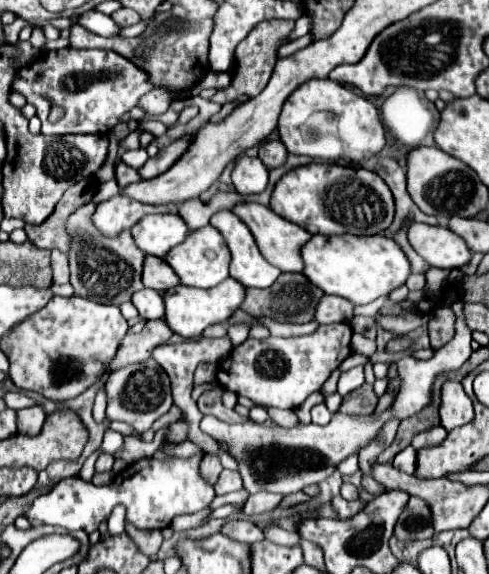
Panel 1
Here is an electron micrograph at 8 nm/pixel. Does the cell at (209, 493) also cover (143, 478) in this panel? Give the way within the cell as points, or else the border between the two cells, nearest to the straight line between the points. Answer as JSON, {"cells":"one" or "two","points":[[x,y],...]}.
{"cells":"one","points":[[180,487]]}

